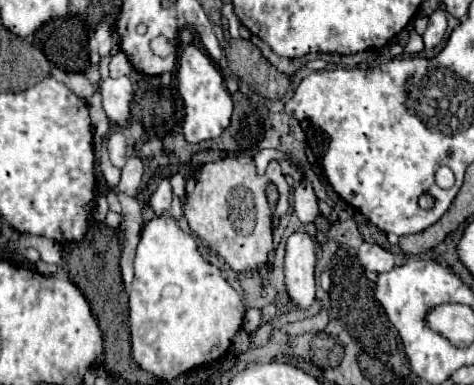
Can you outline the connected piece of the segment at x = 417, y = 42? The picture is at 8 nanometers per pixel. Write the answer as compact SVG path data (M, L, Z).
M412 31L410 33L407 45L405 45L404 47L404 53L417 54L422 52L423 50L424 50L424 42L422 36Z

